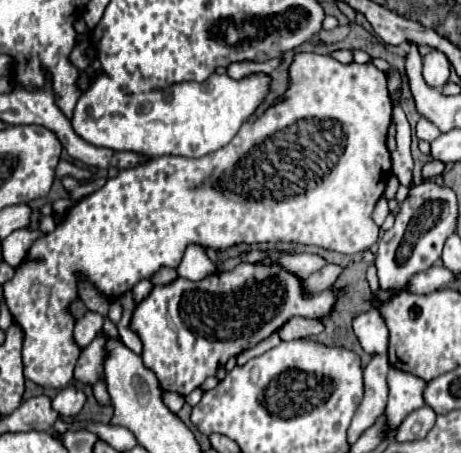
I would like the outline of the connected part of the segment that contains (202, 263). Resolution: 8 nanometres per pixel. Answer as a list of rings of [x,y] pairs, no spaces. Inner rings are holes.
[[[189,244],[185,248],[185,254],[177,266],[177,274],[187,280],[201,280],[209,274],[213,274],[217,266],[207,258],[205,250],[197,244]]]

